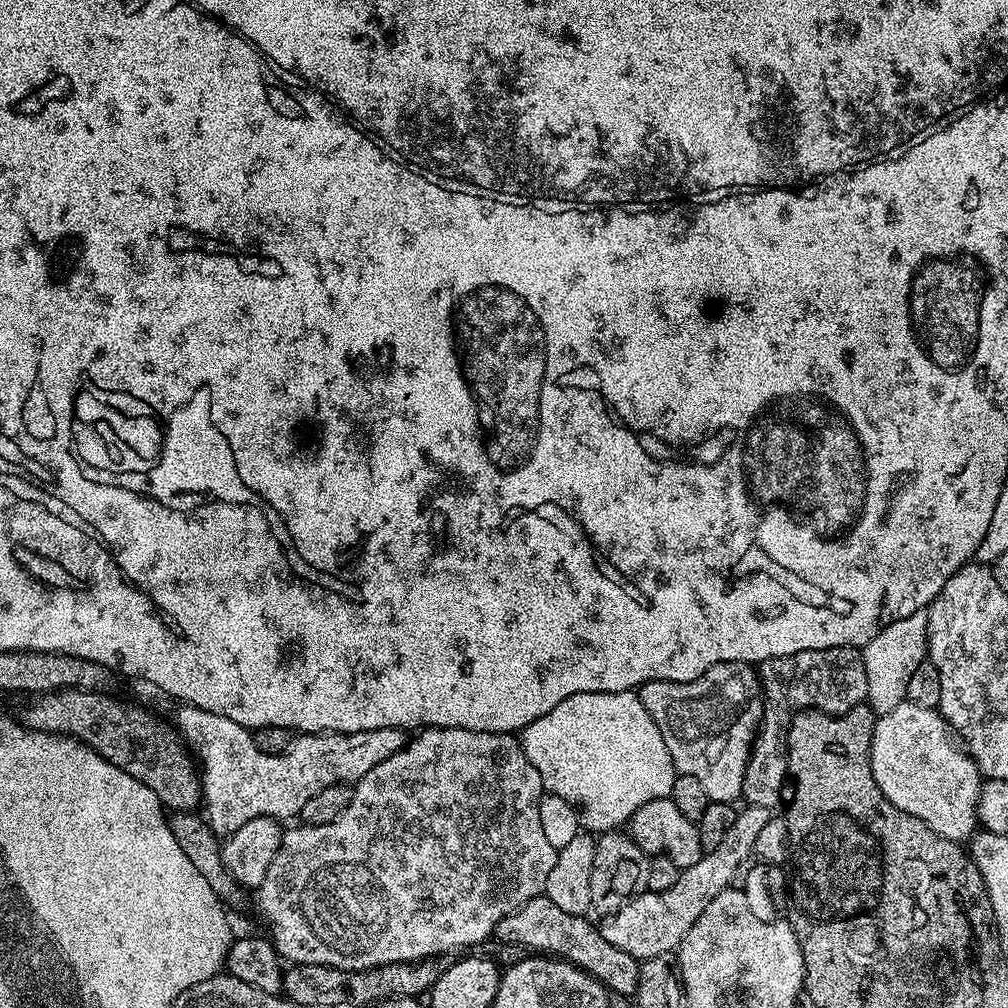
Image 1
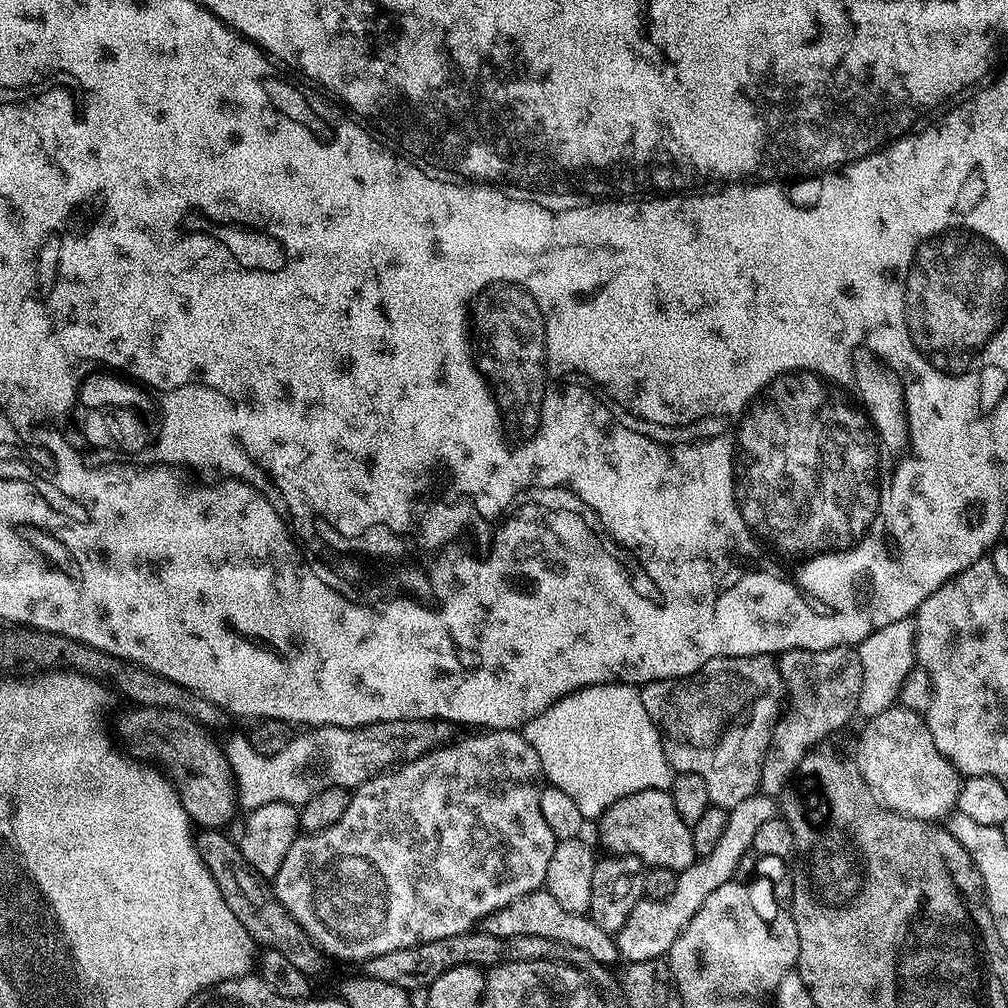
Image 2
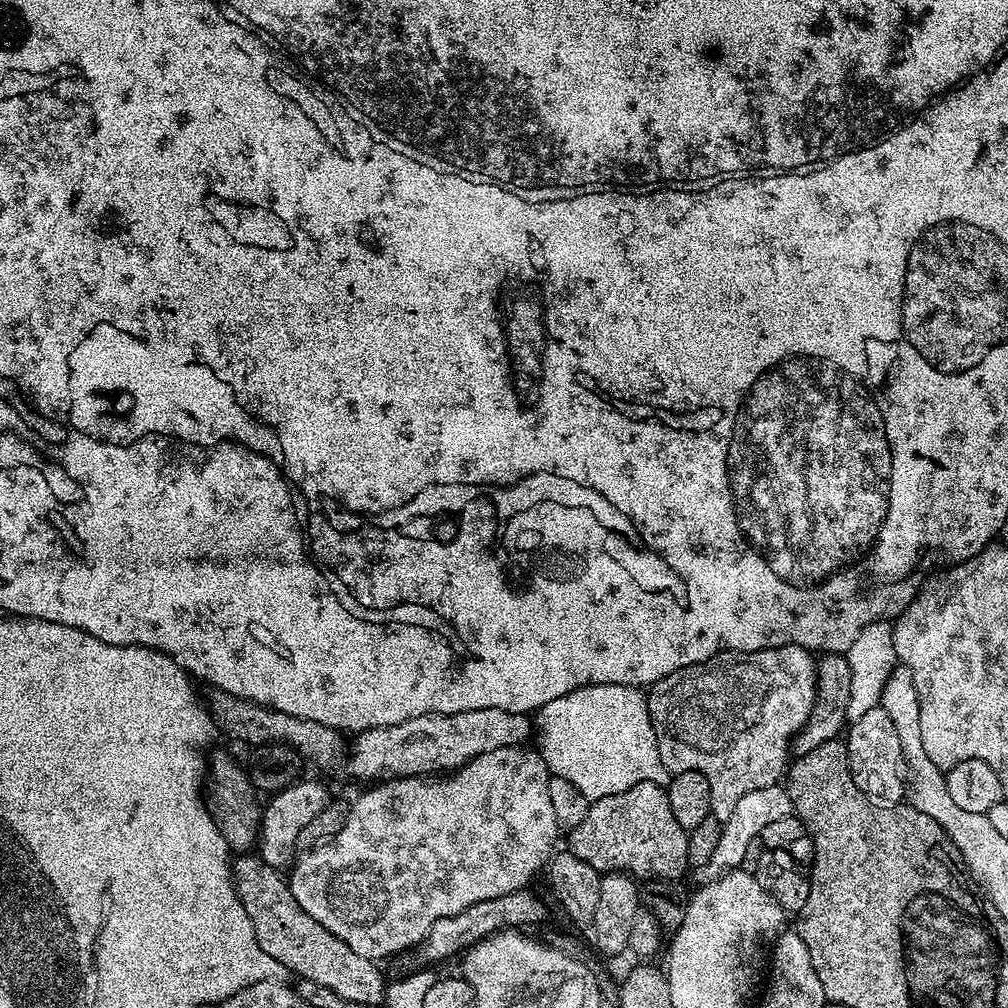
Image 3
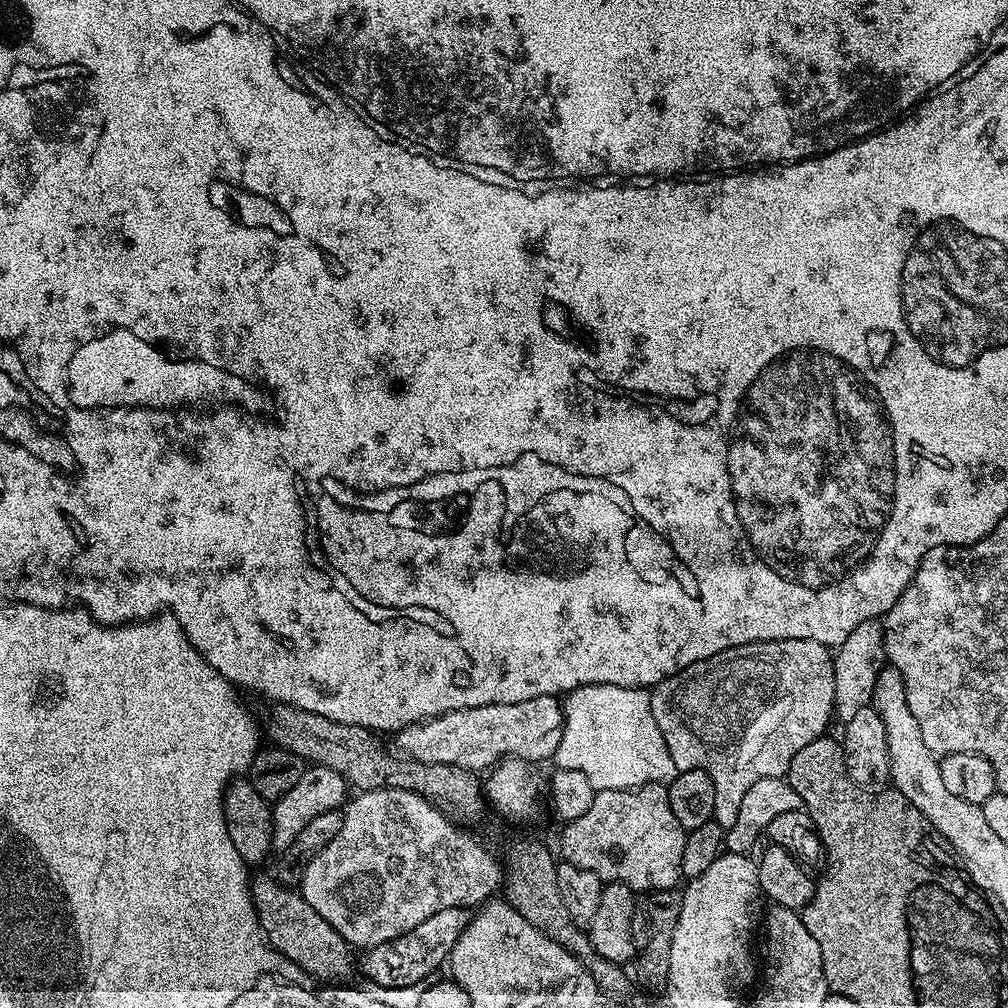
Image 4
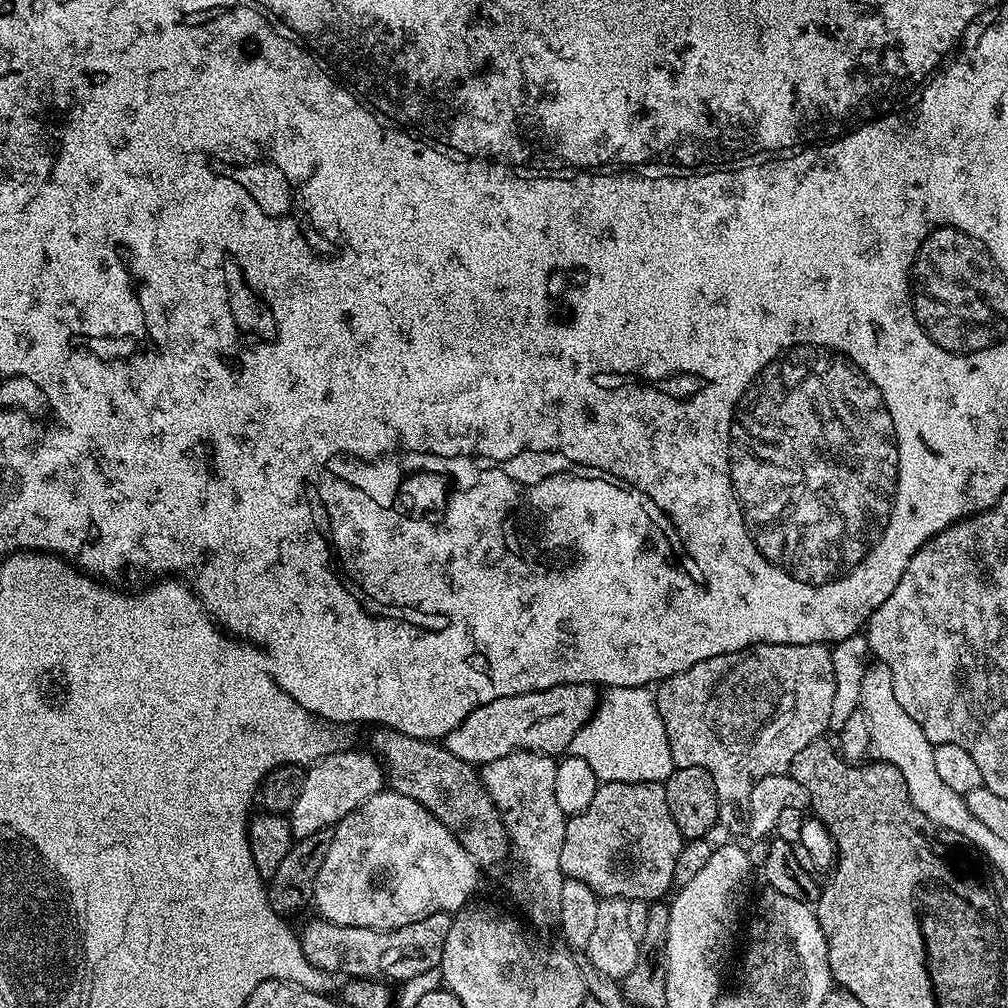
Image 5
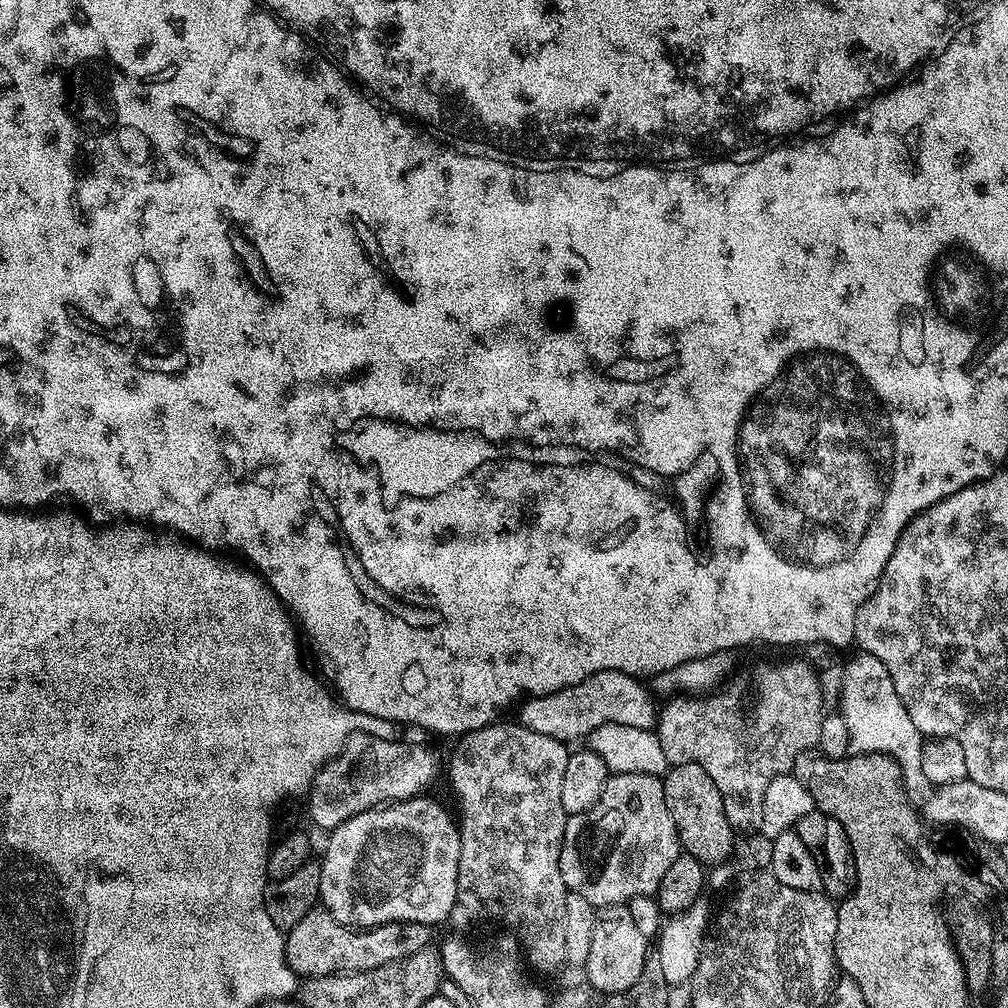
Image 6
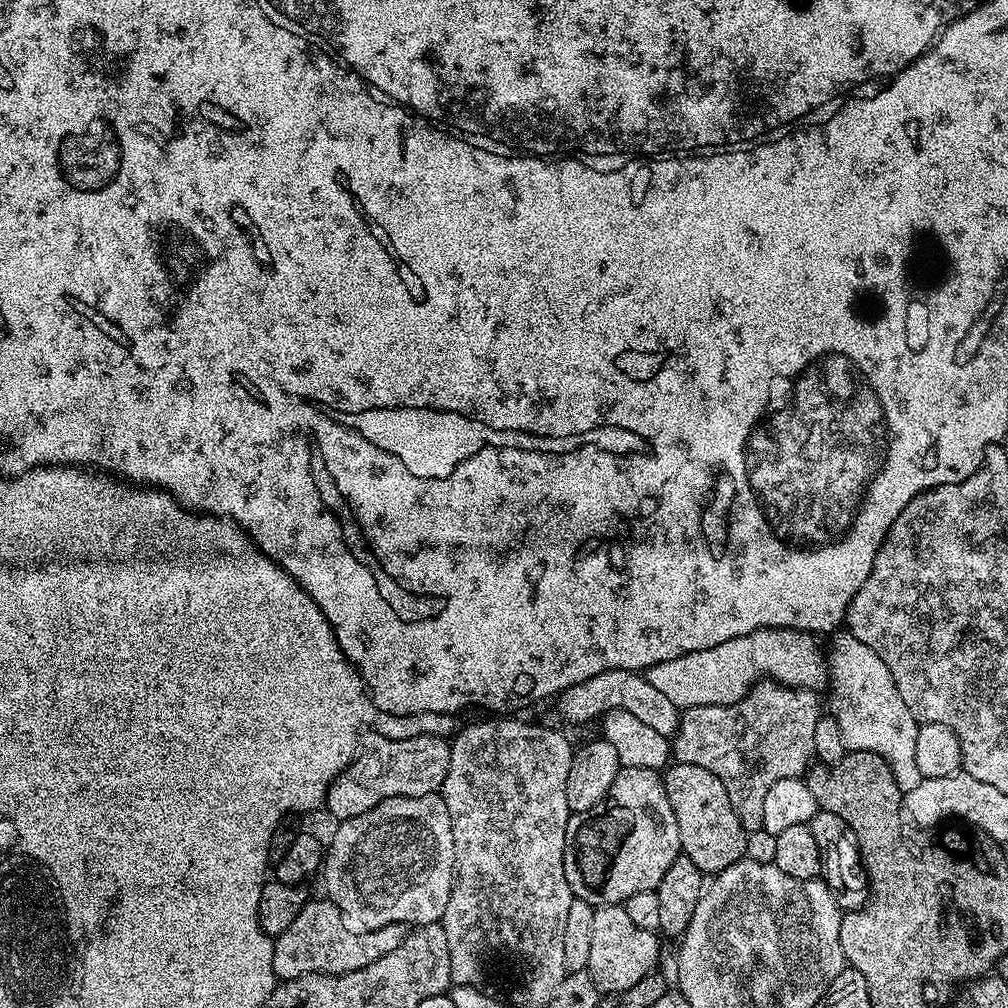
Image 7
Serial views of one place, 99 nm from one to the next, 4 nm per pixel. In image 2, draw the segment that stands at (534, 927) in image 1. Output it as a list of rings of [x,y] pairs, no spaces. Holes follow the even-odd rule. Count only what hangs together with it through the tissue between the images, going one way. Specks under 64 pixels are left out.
[[[547,890],[522,894],[522,898],[514,898],[506,906],[491,912],[482,921],[483,931],[498,934],[498,938],[514,938],[514,934],[531,934],[538,938],[554,938],[554,942],[566,942],[570,946],[578,946],[586,950],[590,958],[609,966],[615,965],[615,960],[621,959],[620,951],[616,948],[613,933],[602,930],[587,915],[570,914]]]

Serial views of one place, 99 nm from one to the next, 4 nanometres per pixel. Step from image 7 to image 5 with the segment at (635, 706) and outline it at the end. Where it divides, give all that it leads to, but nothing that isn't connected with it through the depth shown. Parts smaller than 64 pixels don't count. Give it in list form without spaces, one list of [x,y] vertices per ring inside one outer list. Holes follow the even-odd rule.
[[[563,684],[550,690],[498,698],[475,708],[457,728],[450,730],[442,743],[450,754],[473,766],[483,766],[494,762],[494,758],[506,758],[506,754],[521,750],[555,757],[556,752],[568,752],[574,734],[592,717],[597,703],[595,684]]]

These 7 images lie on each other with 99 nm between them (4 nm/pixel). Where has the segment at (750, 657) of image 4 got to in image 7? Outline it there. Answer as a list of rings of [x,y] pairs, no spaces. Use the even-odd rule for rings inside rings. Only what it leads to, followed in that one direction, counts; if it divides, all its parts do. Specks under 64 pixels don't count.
[[[763,679],[733,704],[685,708],[680,718],[680,729],[671,741],[671,755],[681,764],[702,766],[710,770],[710,774],[718,774],[718,778],[722,778],[722,786],[726,786],[726,794],[730,794],[730,802],[744,831],[761,831],[762,805],[766,803],[770,786],[782,778],[803,777],[813,763],[816,755],[814,729],[818,727],[818,718],[822,714],[819,698],[815,691],[808,688],[791,688]]]

